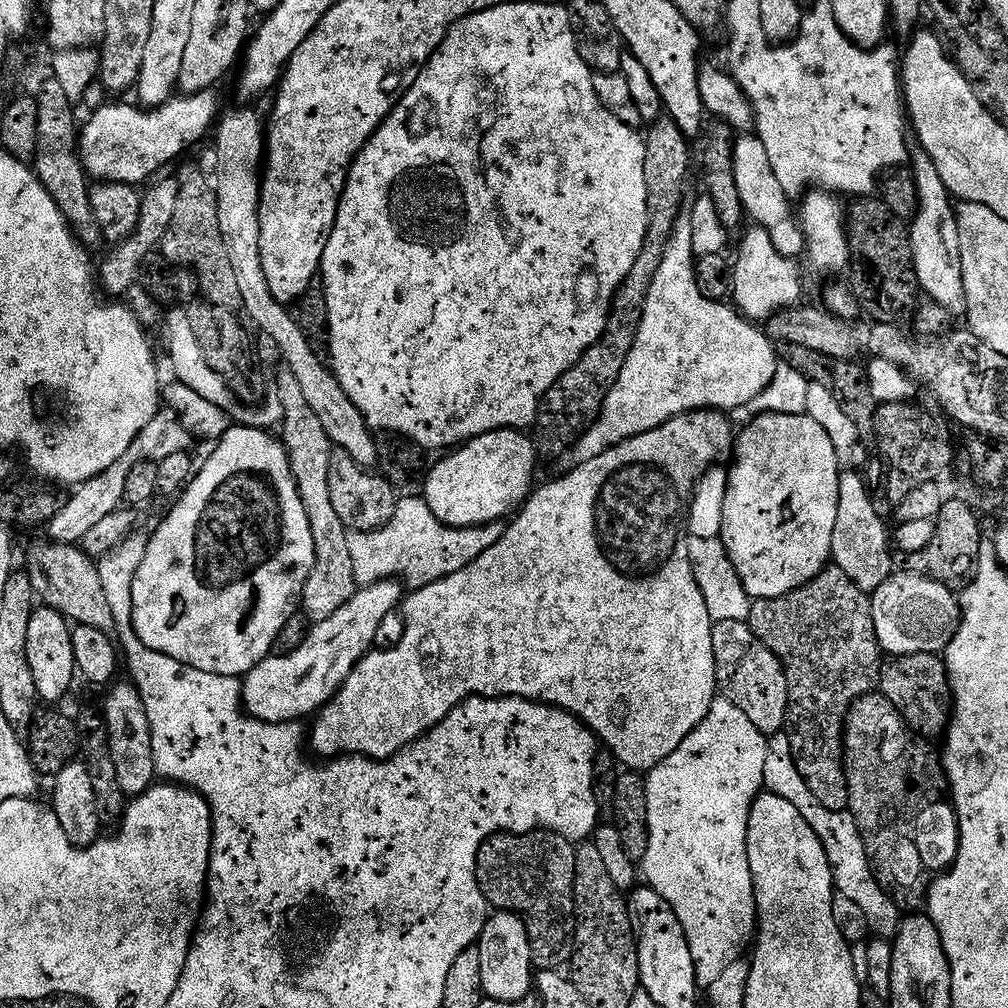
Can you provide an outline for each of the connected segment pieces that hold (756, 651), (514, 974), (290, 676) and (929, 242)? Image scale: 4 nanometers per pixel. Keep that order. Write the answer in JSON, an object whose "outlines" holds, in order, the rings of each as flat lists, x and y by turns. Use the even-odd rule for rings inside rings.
{"outlines":[[[742,620,713,623,712,641,719,695,742,710,765,738,772,738,788,719,788,683,780,659,752,635]],[[493,911,484,922,478,947,482,958,482,986,487,999,514,1002,533,991,534,965,530,938,524,921,515,912]],[[395,579,380,580,376,584,363,585,353,596,346,606,339,608,335,614,330,614,326,622,312,624,308,629,306,642,294,650,294,654,277,656,269,654,258,666,249,670,247,676,242,680,242,707,247,715,256,720,261,720,267,724,290,724,303,721,303,716,311,717,319,713,320,709,332,701,333,696,339,692,341,686,346,682,346,678,358,666,358,662,363,656,373,651,376,635,380,632,380,627,388,620,388,615,392,611,399,609,402,604,400,596,401,585]],[[922,150,911,153,910,171,916,183,916,214,910,221,912,268,916,272,916,283,931,303,939,304,949,313,961,311,964,308,964,283,953,197,942,182,942,174,938,174,938,166,934,166,932,159]]]}

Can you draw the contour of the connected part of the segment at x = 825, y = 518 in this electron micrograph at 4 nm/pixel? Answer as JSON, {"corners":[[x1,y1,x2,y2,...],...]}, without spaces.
{"corners":[[769,414,750,420,739,429,734,448,735,444,736,465,731,465,730,468,719,539,724,541,726,554,746,594,752,597,753,601,773,600,809,584,829,563,834,522,838,522,841,457,834,442,826,438,826,430,822,430,822,426,818,426,818,422,811,420,807,414]]}

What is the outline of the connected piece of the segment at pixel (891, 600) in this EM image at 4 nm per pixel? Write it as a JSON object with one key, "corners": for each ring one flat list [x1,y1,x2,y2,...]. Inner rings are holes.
{"corners":[[893,574,889,580,882,582,876,592,871,593,872,617,874,618,874,630,881,649,889,657,909,656,910,654,922,654,931,652,940,654,947,649,948,643,954,638,956,627,960,625,962,615,961,605,957,597,949,588,938,582,919,574]]}

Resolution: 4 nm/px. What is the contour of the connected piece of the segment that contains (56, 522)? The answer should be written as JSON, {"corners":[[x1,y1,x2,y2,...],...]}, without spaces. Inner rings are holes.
{"corners":[[153,415,147,426,138,434,138,438,134,438,134,442,130,442,130,450,126,450,126,454,122,454,122,458,118,458,118,462,114,462,114,466,110,466,102,474,90,478,85,484,79,485,73,491,76,493,69,500,65,499,61,503,56,517,46,525,46,532,52,535,49,537,55,543,79,545,86,538,86,534,90,534,90,529,96,523,102,522,102,518,106,518,106,514,114,514,118,511,124,504,123,495,126,481,134,466,146,461,159,462,169,457,170,454,187,452,192,448,194,437,184,428,181,421,171,415,168,415,169,417,160,415]]}

